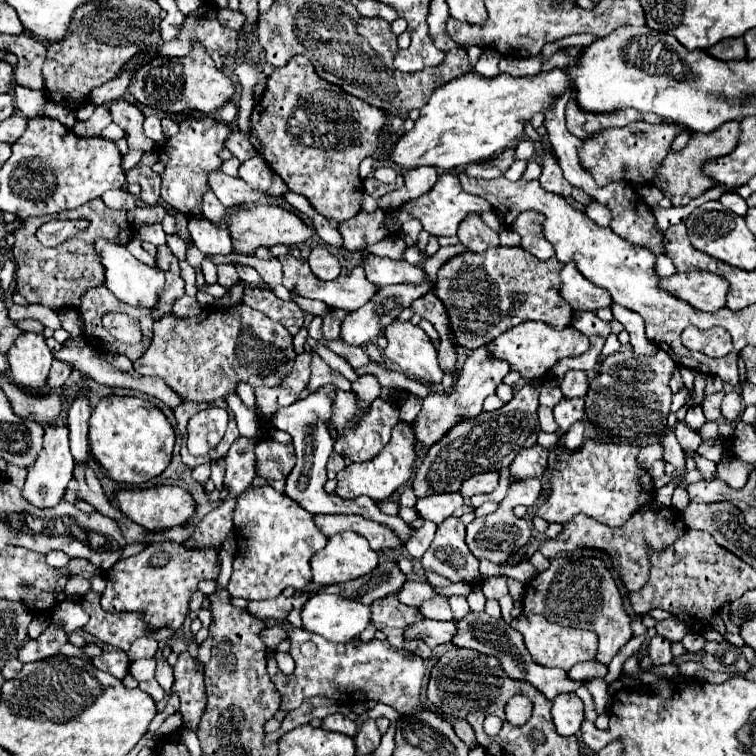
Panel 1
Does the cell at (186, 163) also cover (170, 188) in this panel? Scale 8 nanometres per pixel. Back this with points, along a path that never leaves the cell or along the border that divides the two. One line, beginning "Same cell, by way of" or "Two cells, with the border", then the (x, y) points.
Same cell, by way of (181, 176)

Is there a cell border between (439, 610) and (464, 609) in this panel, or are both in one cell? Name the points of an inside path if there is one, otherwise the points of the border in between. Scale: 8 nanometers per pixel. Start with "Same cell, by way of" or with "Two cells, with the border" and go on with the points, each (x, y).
Two cells, with the border (444, 598), (445, 601), (448, 601), (448, 604), (452, 609), (455, 621)

